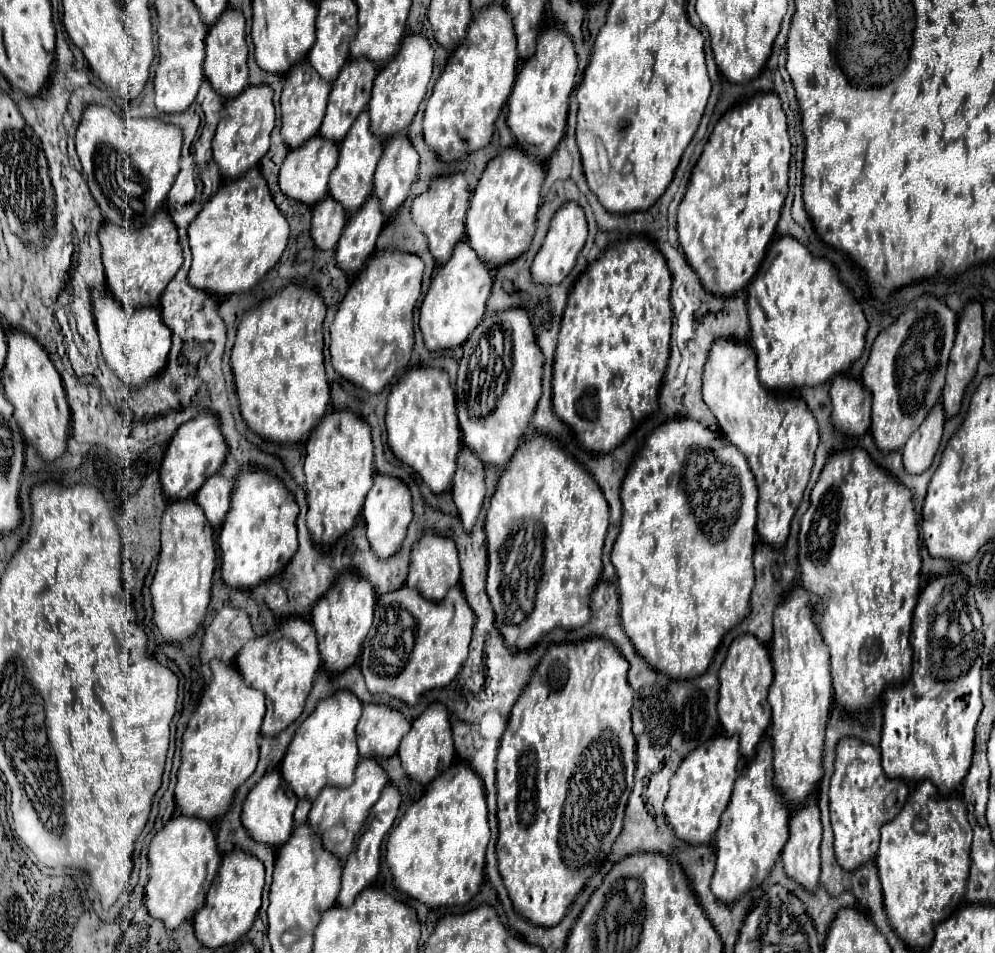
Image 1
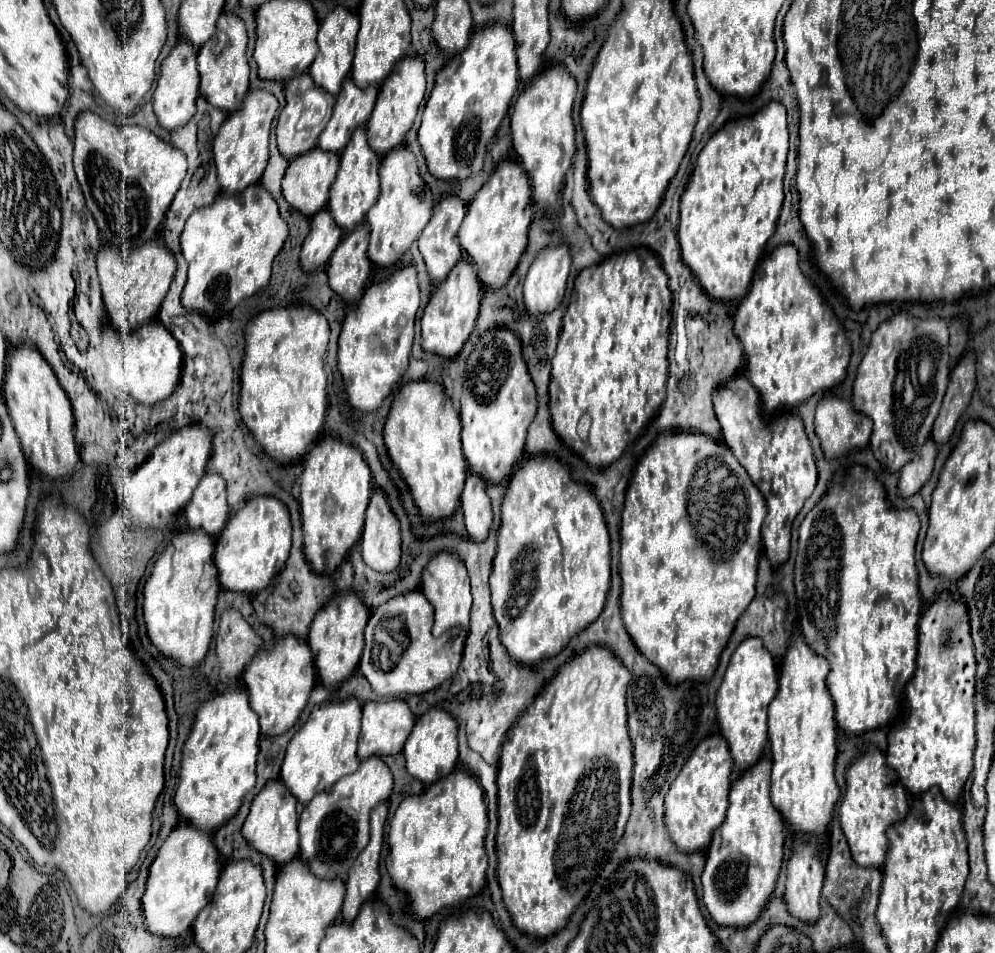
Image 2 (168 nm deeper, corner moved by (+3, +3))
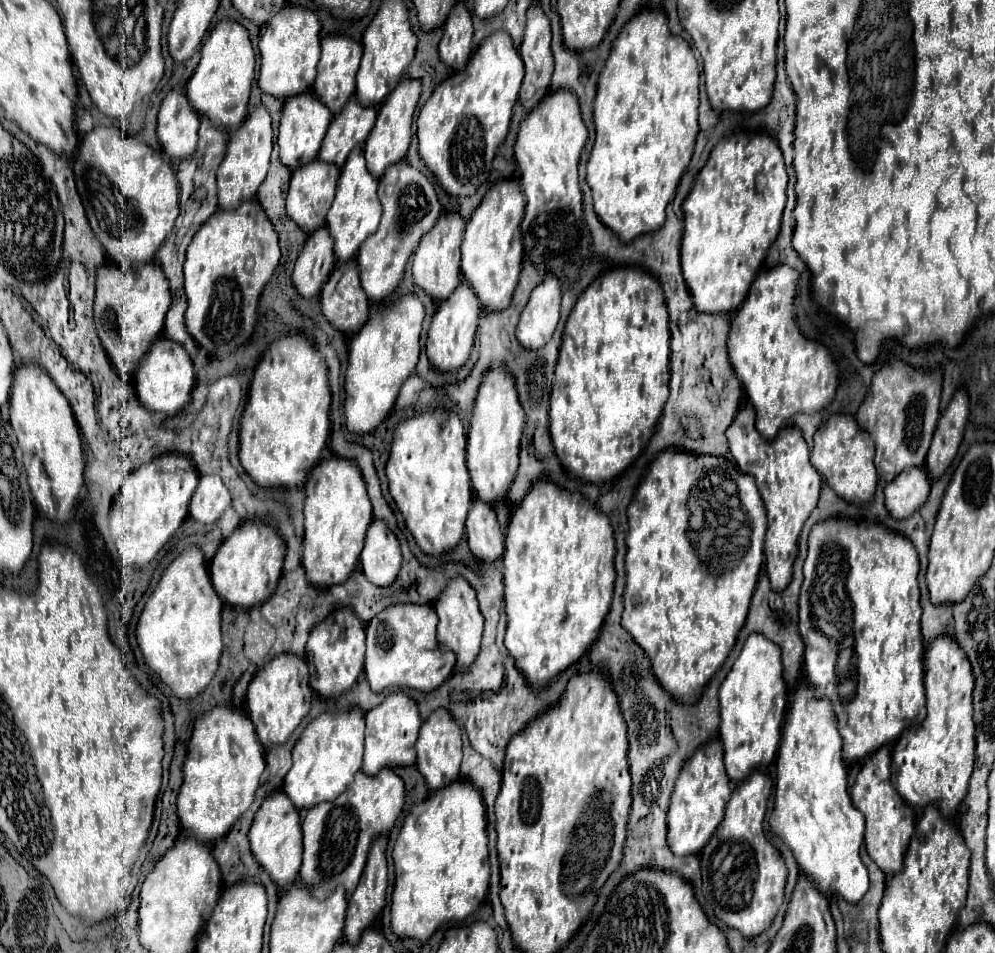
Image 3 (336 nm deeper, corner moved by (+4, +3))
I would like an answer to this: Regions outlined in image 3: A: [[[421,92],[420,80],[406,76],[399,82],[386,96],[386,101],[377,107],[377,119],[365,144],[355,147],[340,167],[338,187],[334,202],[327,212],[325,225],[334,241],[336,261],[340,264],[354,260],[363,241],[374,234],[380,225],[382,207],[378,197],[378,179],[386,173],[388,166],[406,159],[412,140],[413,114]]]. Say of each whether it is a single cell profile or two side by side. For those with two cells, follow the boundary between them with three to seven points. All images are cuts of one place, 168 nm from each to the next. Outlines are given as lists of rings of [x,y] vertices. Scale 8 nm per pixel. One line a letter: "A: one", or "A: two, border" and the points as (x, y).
A: two, border (362, 147), (367, 170), (374, 177), (378, 178)

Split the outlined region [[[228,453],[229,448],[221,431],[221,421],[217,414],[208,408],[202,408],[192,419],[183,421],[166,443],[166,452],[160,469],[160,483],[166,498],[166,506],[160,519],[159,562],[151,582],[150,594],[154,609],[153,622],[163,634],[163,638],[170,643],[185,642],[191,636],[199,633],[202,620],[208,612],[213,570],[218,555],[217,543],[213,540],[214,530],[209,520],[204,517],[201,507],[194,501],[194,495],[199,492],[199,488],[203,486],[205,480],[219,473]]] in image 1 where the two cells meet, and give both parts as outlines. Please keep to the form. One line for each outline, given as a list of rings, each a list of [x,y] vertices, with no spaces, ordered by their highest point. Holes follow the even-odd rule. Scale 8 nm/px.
[[[202,408],[190,420],[183,421],[166,443],[160,469],[160,483],[166,500],[194,498],[203,482],[219,473],[229,453],[217,414]]]
[[[194,498],[186,500],[166,500],[165,510],[160,519],[160,552],[158,555],[157,571],[151,582],[150,594],[154,614],[153,622],[170,643],[182,643],[191,636],[199,633],[202,620],[208,612],[211,600],[213,570],[216,565],[217,543],[214,542],[214,530],[209,520],[204,517],[203,510]]]

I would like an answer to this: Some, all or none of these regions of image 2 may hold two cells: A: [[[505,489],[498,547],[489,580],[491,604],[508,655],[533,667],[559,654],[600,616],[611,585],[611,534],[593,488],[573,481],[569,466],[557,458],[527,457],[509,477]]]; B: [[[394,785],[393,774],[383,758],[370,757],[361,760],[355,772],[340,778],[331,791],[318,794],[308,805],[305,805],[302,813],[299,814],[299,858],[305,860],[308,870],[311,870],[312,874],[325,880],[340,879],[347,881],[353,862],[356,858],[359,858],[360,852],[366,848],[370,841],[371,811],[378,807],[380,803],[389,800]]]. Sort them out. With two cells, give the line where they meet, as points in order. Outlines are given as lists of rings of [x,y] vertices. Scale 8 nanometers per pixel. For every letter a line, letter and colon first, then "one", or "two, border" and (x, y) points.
A: one
B: one

